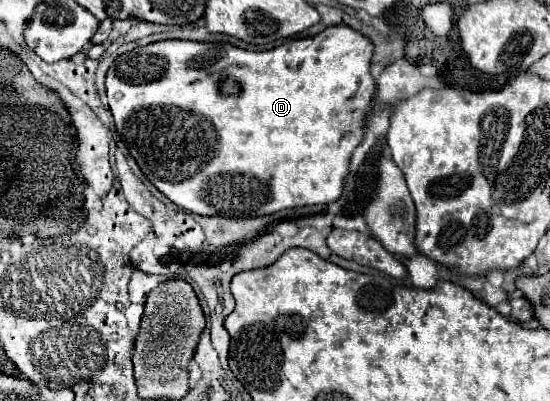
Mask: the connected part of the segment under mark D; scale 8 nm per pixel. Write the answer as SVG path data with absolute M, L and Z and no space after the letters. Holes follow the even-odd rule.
M337 24L329 26L323 32L319 32L313 38L303 40L289 40L273 50L265 52L251 52L237 48L233 44L205 44L205 42L191 42L191 40L163 40L155 42L143 48L135 48L127 54L117 56L117 60L111 64L107 72L107 98L109 108L115 118L117 132L121 134L125 146L129 148L131 156L137 160L143 174L151 180L151 184L165 194L171 202L177 206L201 214L201 216L225 216L225 218L243 218L243 216L265 216L273 214L285 208L297 208L297 206L311 206L311 204L329 204L335 202L343 190L349 176L349 162L353 150L363 142L365 128L367 128L367 116L371 112L371 104L375 98L375 80L371 76L371 58L373 58L373 42L363 36L361 32L353 30L351 26ZM221 78L231 78L235 82L241 82L243 92L241 96L221 96L217 92L217 82Z

